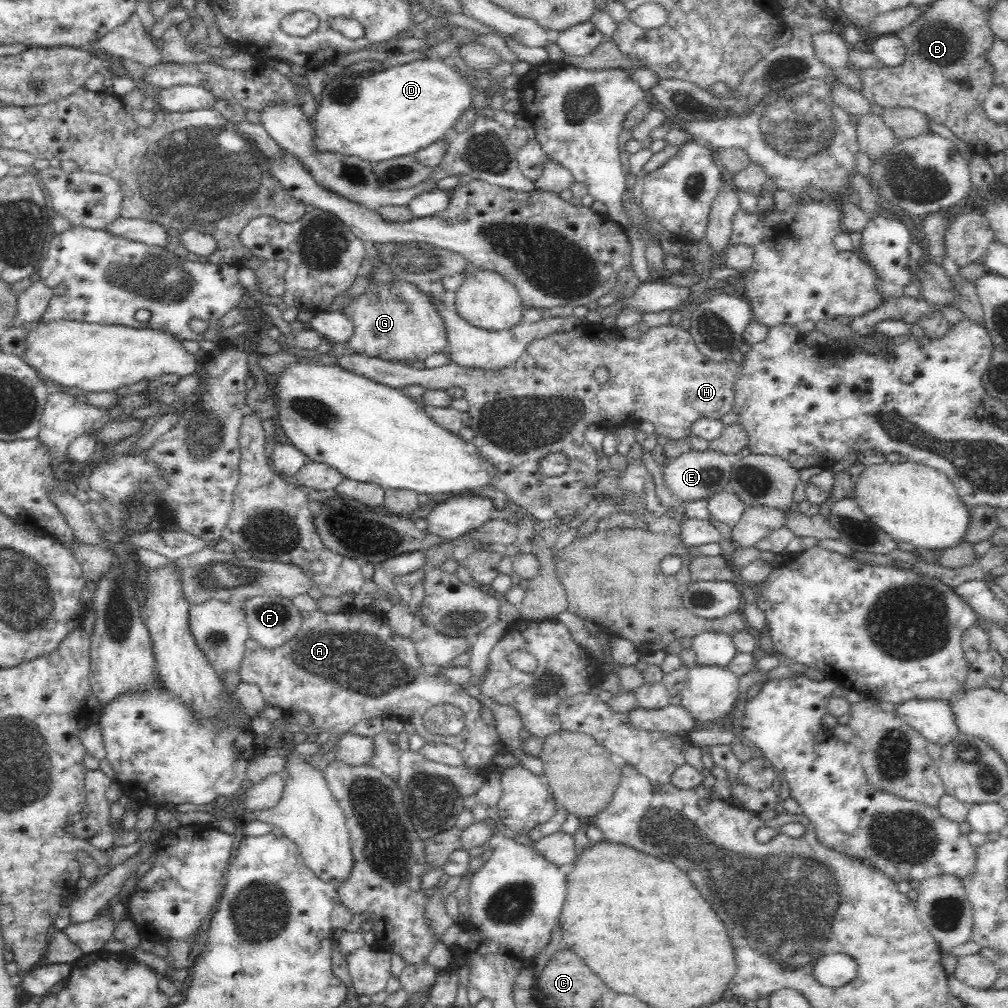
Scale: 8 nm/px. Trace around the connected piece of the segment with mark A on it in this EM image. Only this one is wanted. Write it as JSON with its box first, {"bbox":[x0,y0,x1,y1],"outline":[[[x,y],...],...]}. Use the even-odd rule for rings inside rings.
{"bbox":[239,608,506,772],"outline":[[[319,608],[302,613],[302,624],[294,638],[278,648],[265,649],[257,640],[248,637],[244,642],[244,652],[240,660],[239,675],[242,683],[256,684],[264,697],[266,705],[283,709],[286,714],[306,711],[312,716],[312,723],[321,732],[328,730],[331,736],[344,734],[361,720],[367,718],[389,718],[396,716],[402,722],[412,722],[414,728],[426,742],[446,743],[456,747],[463,758],[464,766],[480,771],[490,772],[494,766],[493,757],[502,752],[506,746],[501,741],[497,727],[484,723],[480,717],[480,703],[469,696],[461,687],[444,680],[434,674],[423,664],[417,655],[415,644],[411,639],[400,637],[392,631],[392,627],[384,620],[376,618],[367,611],[346,611],[343,613],[325,613]],[[450,704],[461,709],[466,726],[455,739],[432,734],[423,723],[423,716],[434,706]]]}

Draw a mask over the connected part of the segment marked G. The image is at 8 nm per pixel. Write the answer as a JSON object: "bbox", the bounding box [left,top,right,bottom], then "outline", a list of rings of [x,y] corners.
{"bbox":[343,279,448,363],"outline":[[[403,279],[391,287],[370,284],[364,294],[346,305],[343,313],[351,318],[355,326],[346,346],[364,355],[395,360],[396,363],[404,360],[424,361],[430,354],[448,348],[444,321],[430,303],[430,297],[414,283]]]}

